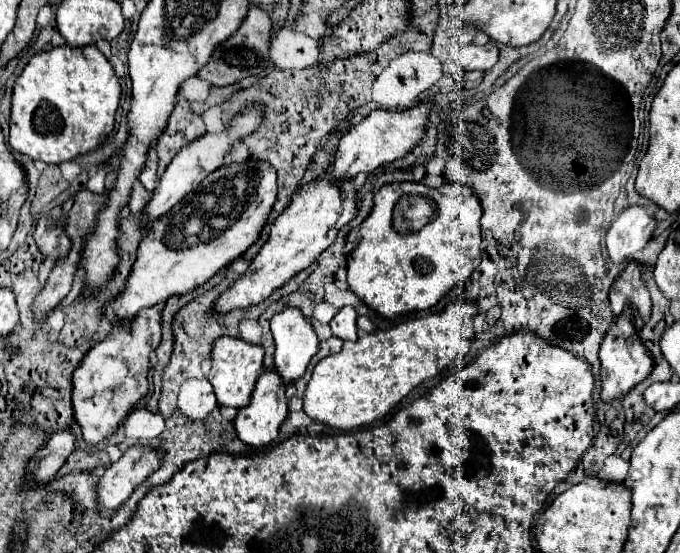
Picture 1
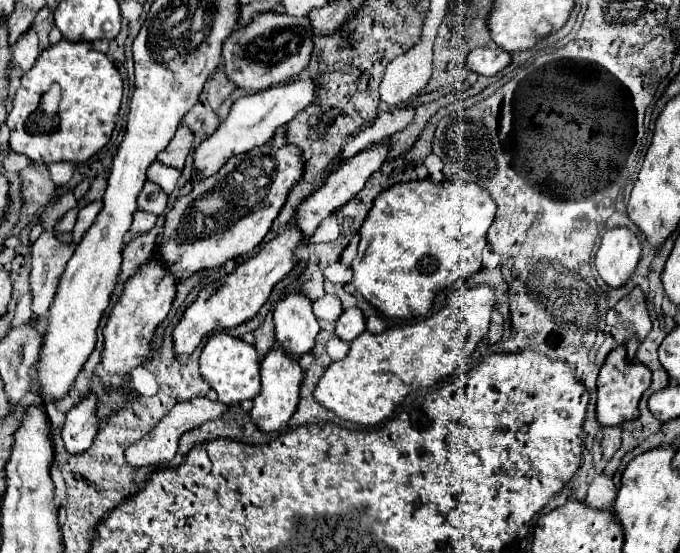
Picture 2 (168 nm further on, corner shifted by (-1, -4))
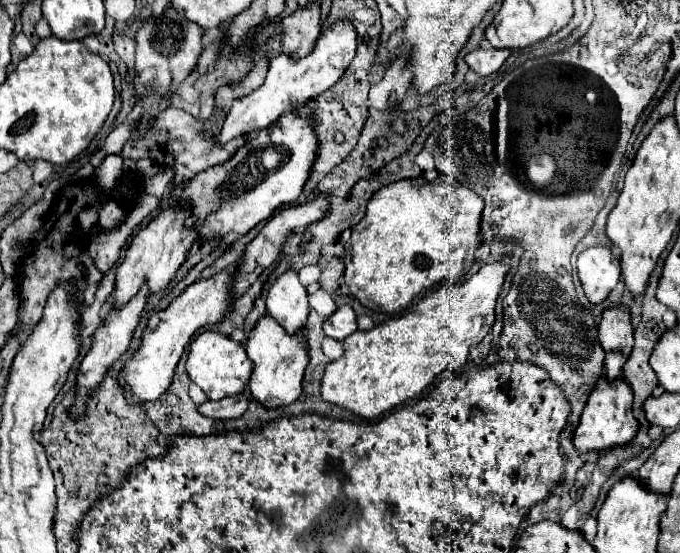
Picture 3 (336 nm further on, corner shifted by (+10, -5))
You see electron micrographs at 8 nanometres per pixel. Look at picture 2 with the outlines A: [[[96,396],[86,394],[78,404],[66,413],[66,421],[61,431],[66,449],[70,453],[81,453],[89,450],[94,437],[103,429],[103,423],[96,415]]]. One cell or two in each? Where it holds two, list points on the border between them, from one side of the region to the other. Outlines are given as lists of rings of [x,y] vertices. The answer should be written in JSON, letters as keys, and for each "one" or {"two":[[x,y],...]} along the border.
{"A":"one"}

